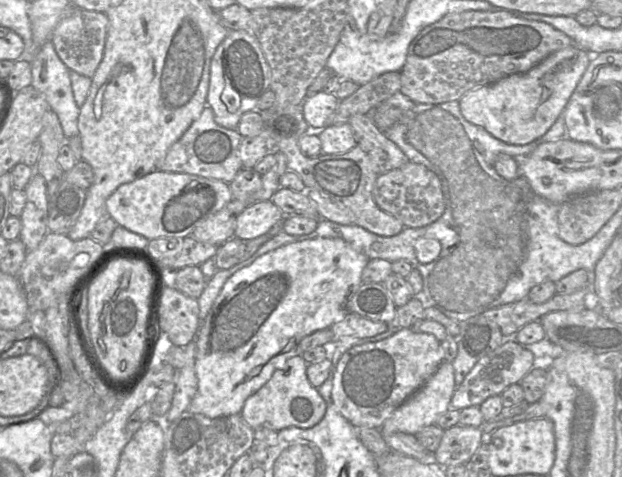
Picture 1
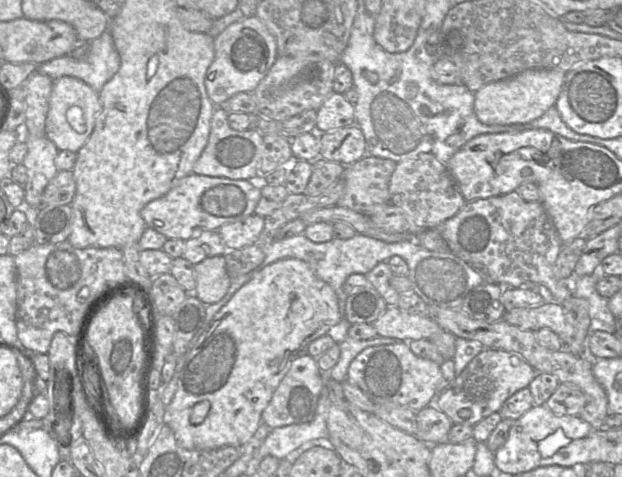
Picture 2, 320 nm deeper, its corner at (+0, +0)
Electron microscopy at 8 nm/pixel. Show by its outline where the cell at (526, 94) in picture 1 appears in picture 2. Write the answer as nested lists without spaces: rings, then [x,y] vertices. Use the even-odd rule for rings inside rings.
[[[527,69],[516,76],[488,83],[474,93],[474,112],[487,125],[529,123],[555,106],[565,75],[561,69]]]

